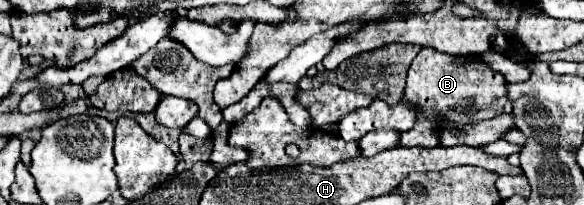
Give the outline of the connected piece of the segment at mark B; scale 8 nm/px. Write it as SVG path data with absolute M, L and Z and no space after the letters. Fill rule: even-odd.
M422 48L412 60L402 100L416 106L420 112L416 126L406 132L406 146L424 148L434 148L438 144L436 128L440 118L466 126L494 118L502 112L512 112L512 102L508 102L508 82L504 74L494 72L480 56L450 56L432 48Z

